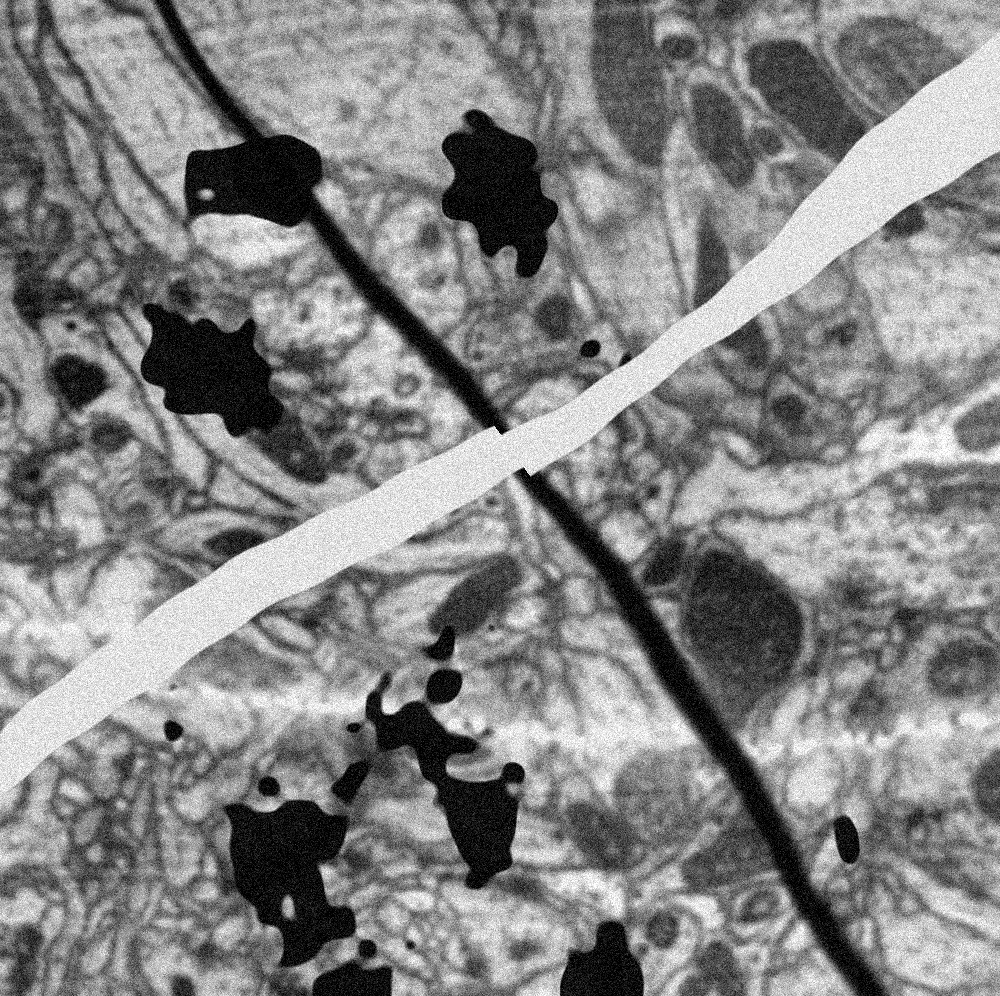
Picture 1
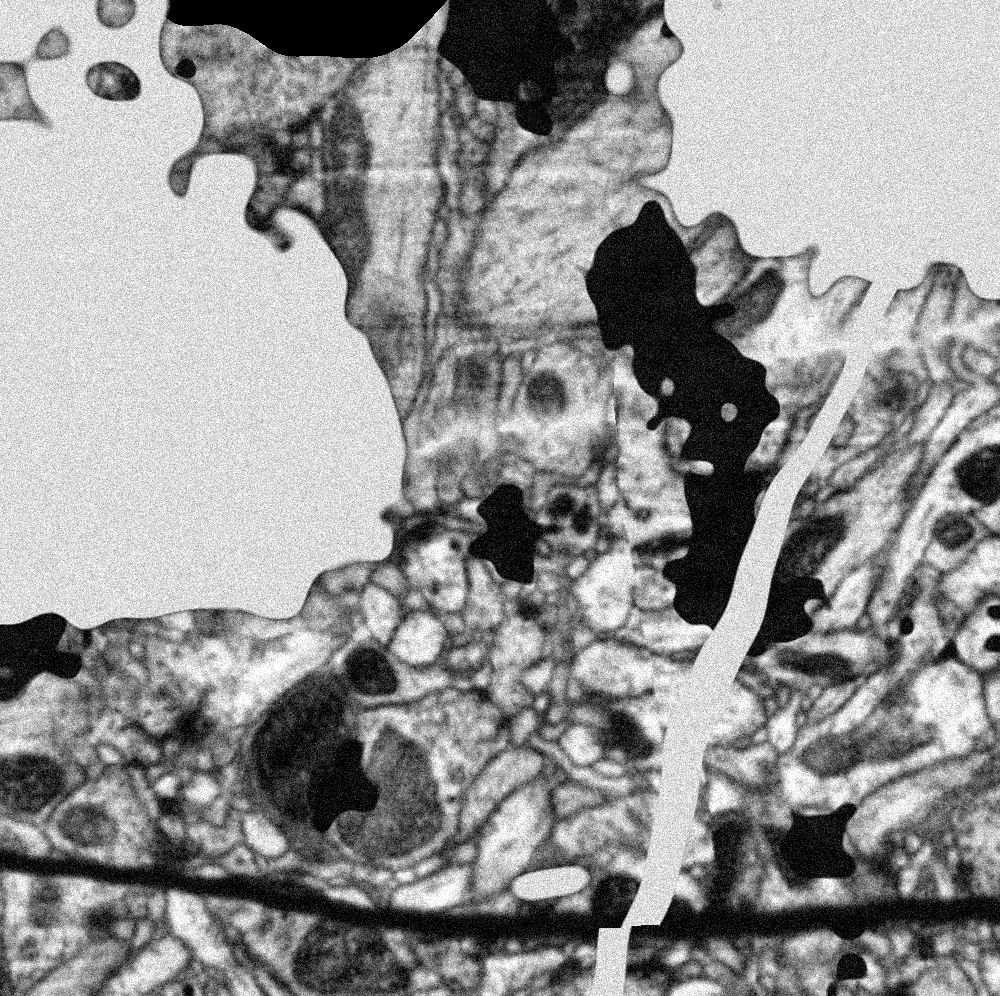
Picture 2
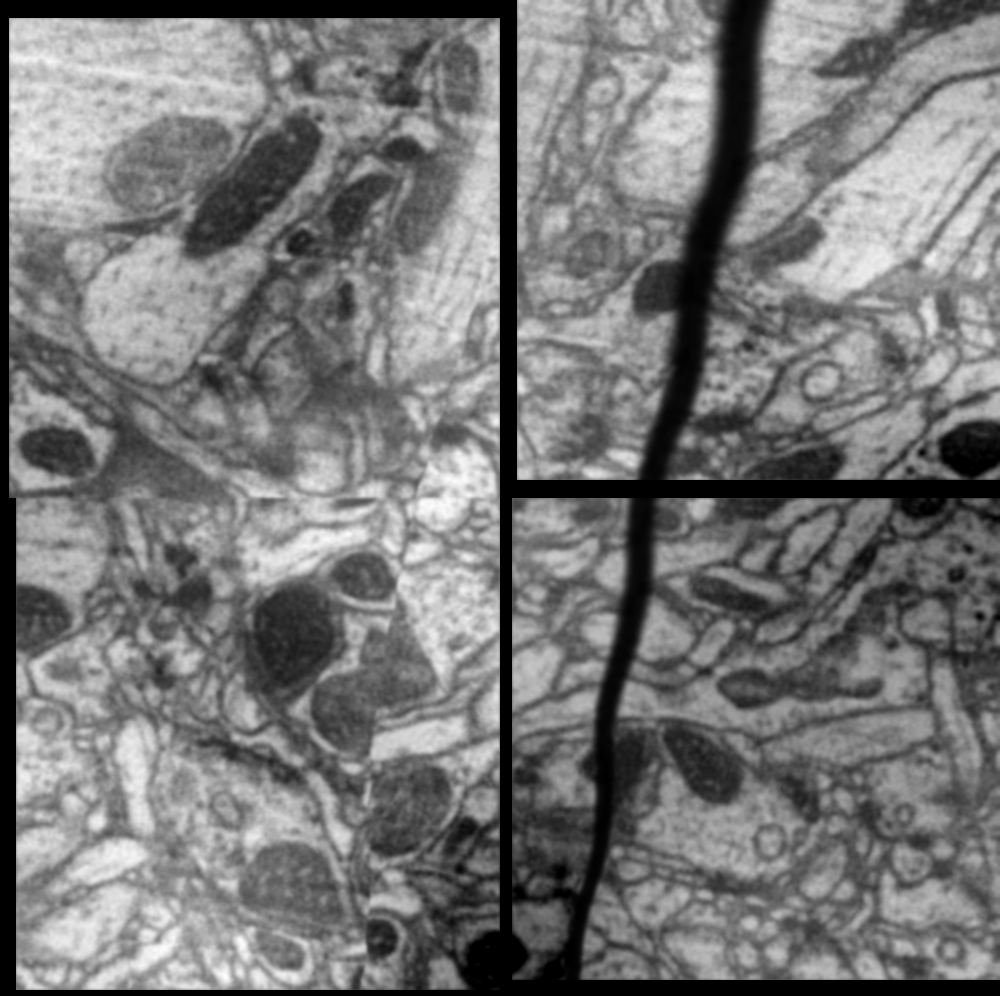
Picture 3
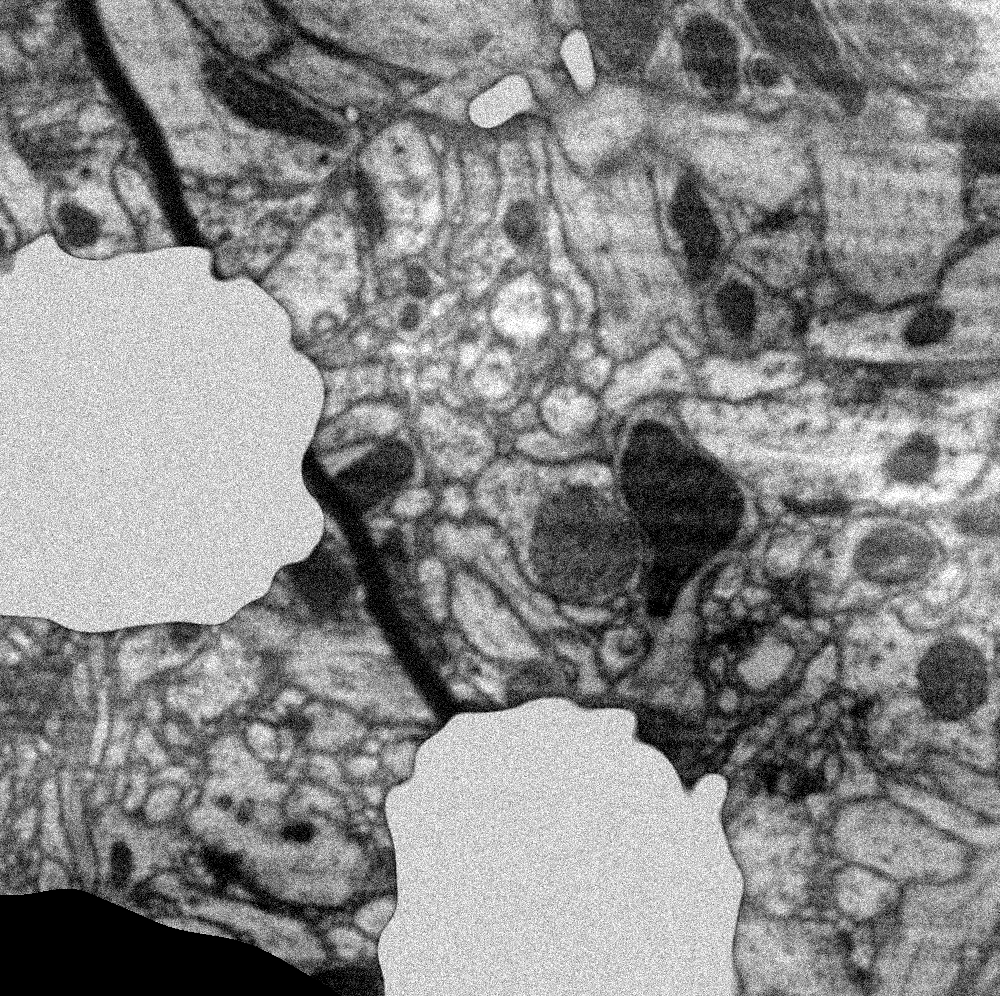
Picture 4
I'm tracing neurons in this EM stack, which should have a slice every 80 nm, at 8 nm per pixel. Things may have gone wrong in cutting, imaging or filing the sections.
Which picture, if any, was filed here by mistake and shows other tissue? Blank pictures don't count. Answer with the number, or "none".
none

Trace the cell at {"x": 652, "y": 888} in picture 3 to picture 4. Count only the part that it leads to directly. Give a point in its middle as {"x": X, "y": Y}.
{"x": 260, "y": 738}

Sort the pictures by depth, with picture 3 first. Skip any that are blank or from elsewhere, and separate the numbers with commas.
3, 2, 1, 4

